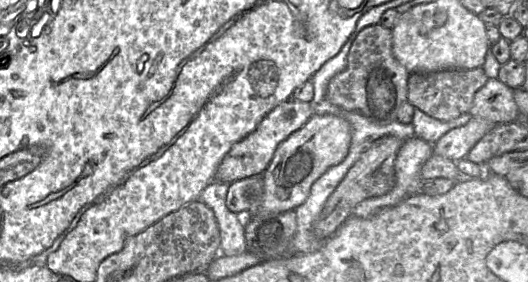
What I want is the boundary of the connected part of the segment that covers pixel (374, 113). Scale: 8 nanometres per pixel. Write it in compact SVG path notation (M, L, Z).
M380 23L363 28L348 53L347 66L334 75L327 86L326 99L333 105L359 112L370 121L387 125L397 121L398 110L408 101L409 72L392 52L392 30Z

